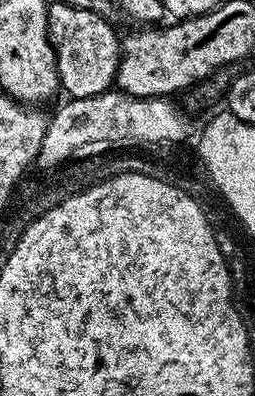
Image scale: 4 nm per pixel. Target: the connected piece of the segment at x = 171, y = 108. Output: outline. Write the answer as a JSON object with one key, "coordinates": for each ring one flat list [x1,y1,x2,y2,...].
{"coordinates":[[121,90,101,92,92,98,70,98,46,121,37,167,54,170,75,158,101,156,111,150,130,150,133,144,178,144,190,132,190,120,170,98,130,96]]}

